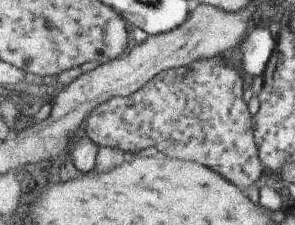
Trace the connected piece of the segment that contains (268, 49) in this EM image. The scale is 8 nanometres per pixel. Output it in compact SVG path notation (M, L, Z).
M255 25L252 31L241 41L240 51L242 67L245 72L257 75L257 69L251 69L252 63L269 63L276 51L275 37L265 25Z

